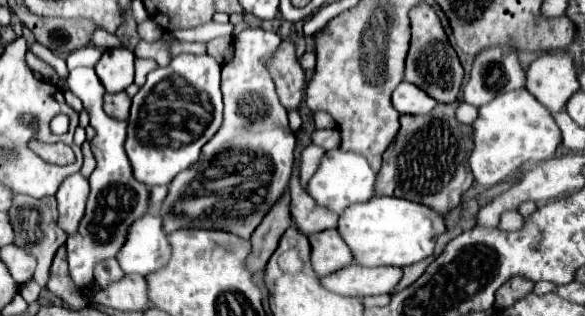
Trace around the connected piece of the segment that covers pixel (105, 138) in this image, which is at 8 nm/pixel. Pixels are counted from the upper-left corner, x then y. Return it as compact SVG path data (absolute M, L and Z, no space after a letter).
M77 67L73 71L69 71L69 79L67 79L67 87L73 95L77 95L83 101L85 111L91 117L91 127L97 131L97 135L91 141L91 149L97 161L95 171L89 177L89 185L91 185L91 193L87 199L87 209L83 219L79 221L77 233L73 233L71 237L67 237L67 261L69 261L69 277L75 283L75 289L85 291L93 285L93 271L95 265L117 257L117 253L121 251L121 247L127 241L127 233L129 227L141 219L143 215L149 213L149 189L135 179L127 153L125 153L125 137L127 137L127 123L125 121L117 121L111 119L109 115L105 115L105 111L101 109L103 105L103 95L97 93L97 73L93 67Z

